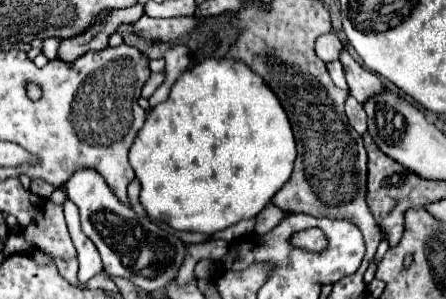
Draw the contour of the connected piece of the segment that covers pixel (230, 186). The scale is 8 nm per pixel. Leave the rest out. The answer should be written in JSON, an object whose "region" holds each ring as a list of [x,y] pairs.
{"region":[[[206,58],[180,74],[168,98],[146,116],[146,124],[130,150],[130,164],[142,182],[140,204],[148,216],[166,222],[174,230],[192,230],[208,236],[240,220],[254,218],[288,182],[294,160],[296,142],[278,96],[244,62],[232,58]]]}

